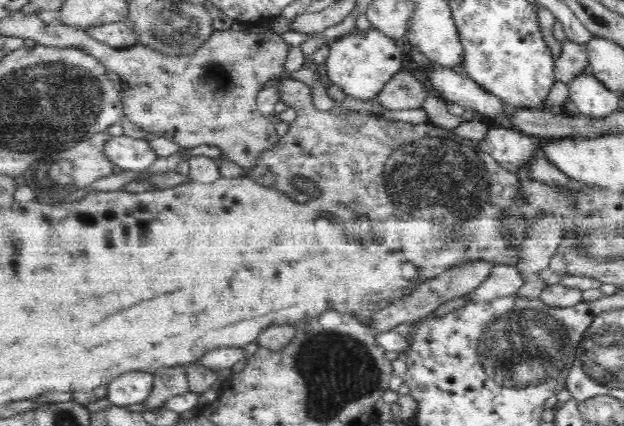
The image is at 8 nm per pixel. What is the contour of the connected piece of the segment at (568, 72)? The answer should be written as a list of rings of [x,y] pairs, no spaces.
[[[566,39],[562,43],[560,56],[554,60],[555,81],[569,83],[578,74],[587,72],[588,68],[587,46],[572,43]]]

